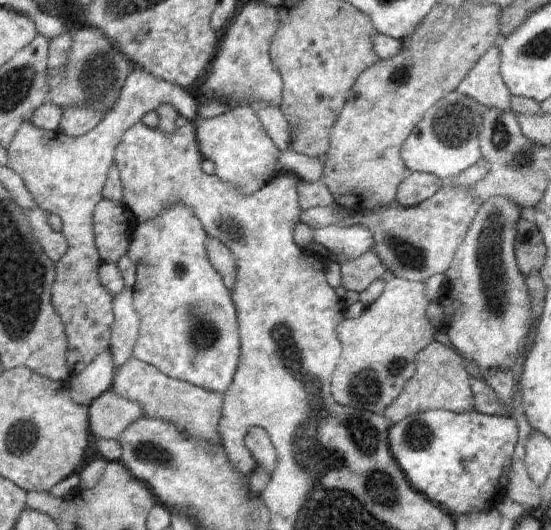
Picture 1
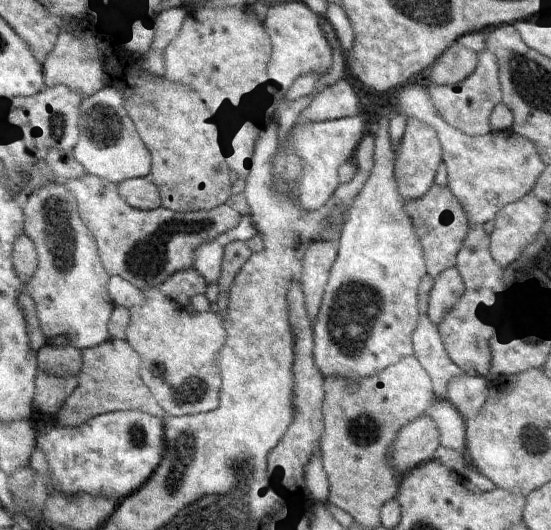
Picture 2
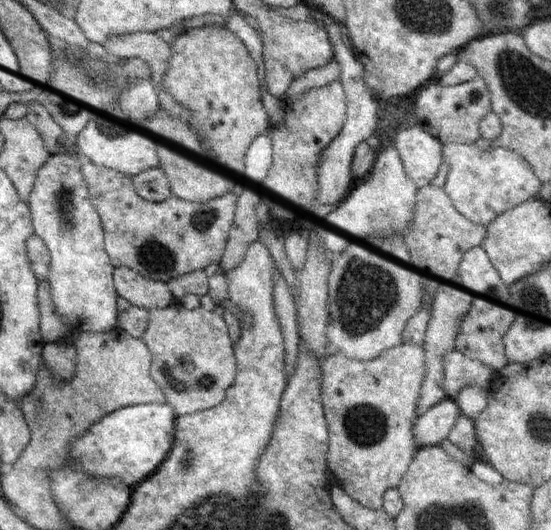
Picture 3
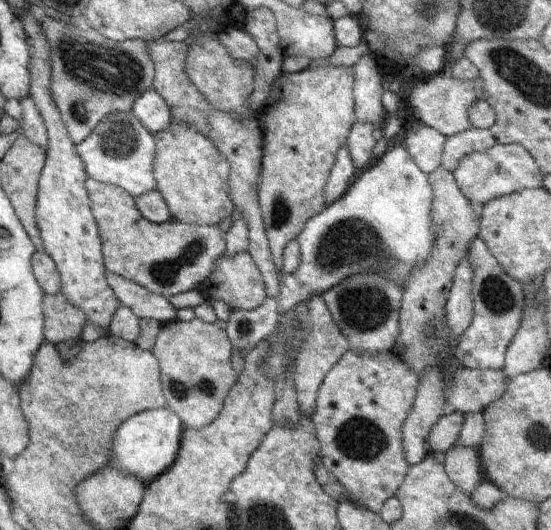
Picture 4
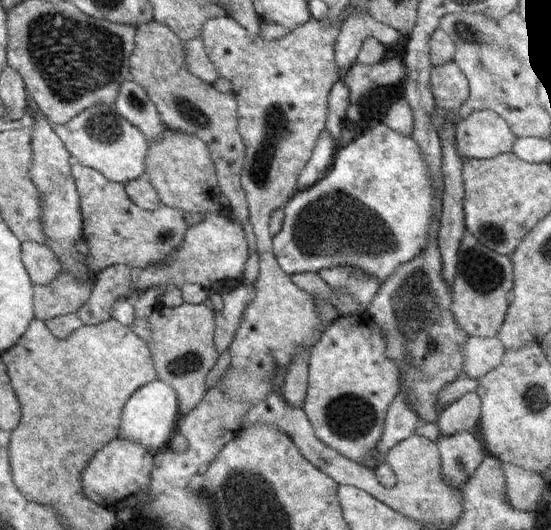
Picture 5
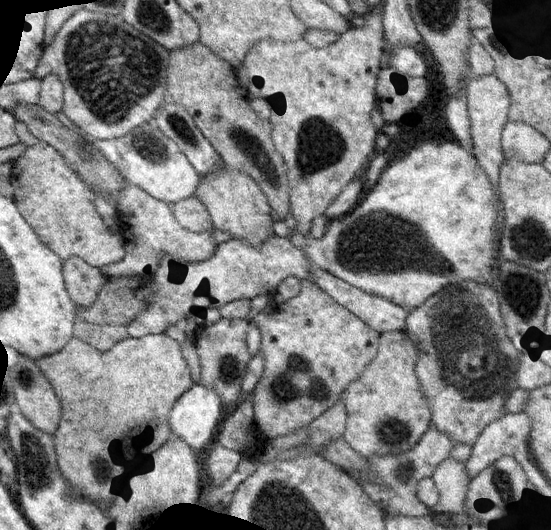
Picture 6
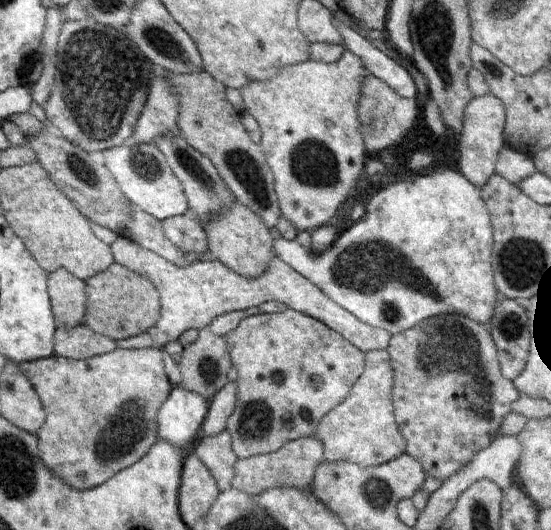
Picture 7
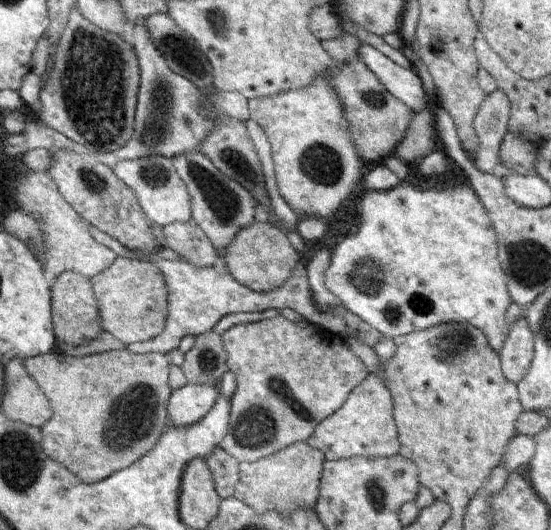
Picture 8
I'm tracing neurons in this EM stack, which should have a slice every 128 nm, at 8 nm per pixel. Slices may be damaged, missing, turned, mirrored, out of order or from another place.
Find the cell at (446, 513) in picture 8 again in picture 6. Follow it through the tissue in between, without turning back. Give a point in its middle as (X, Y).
(510, 437)

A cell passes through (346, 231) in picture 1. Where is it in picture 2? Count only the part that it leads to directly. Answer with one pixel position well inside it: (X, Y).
(208, 258)

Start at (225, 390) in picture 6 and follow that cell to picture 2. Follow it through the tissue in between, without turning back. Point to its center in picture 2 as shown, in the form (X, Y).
(179, 352)

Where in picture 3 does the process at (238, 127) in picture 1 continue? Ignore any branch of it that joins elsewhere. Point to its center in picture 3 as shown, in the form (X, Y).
(335, 165)

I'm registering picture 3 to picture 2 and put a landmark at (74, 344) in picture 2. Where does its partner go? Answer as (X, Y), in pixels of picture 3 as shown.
(77, 337)

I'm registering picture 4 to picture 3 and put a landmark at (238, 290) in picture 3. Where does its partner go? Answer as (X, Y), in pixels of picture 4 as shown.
(235, 298)

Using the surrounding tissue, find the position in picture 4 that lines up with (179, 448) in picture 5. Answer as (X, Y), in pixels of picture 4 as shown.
(191, 471)

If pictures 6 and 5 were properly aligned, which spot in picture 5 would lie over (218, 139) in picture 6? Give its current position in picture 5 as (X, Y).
(182, 127)

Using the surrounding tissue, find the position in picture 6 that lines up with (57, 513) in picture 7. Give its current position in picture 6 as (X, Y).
(83, 506)

